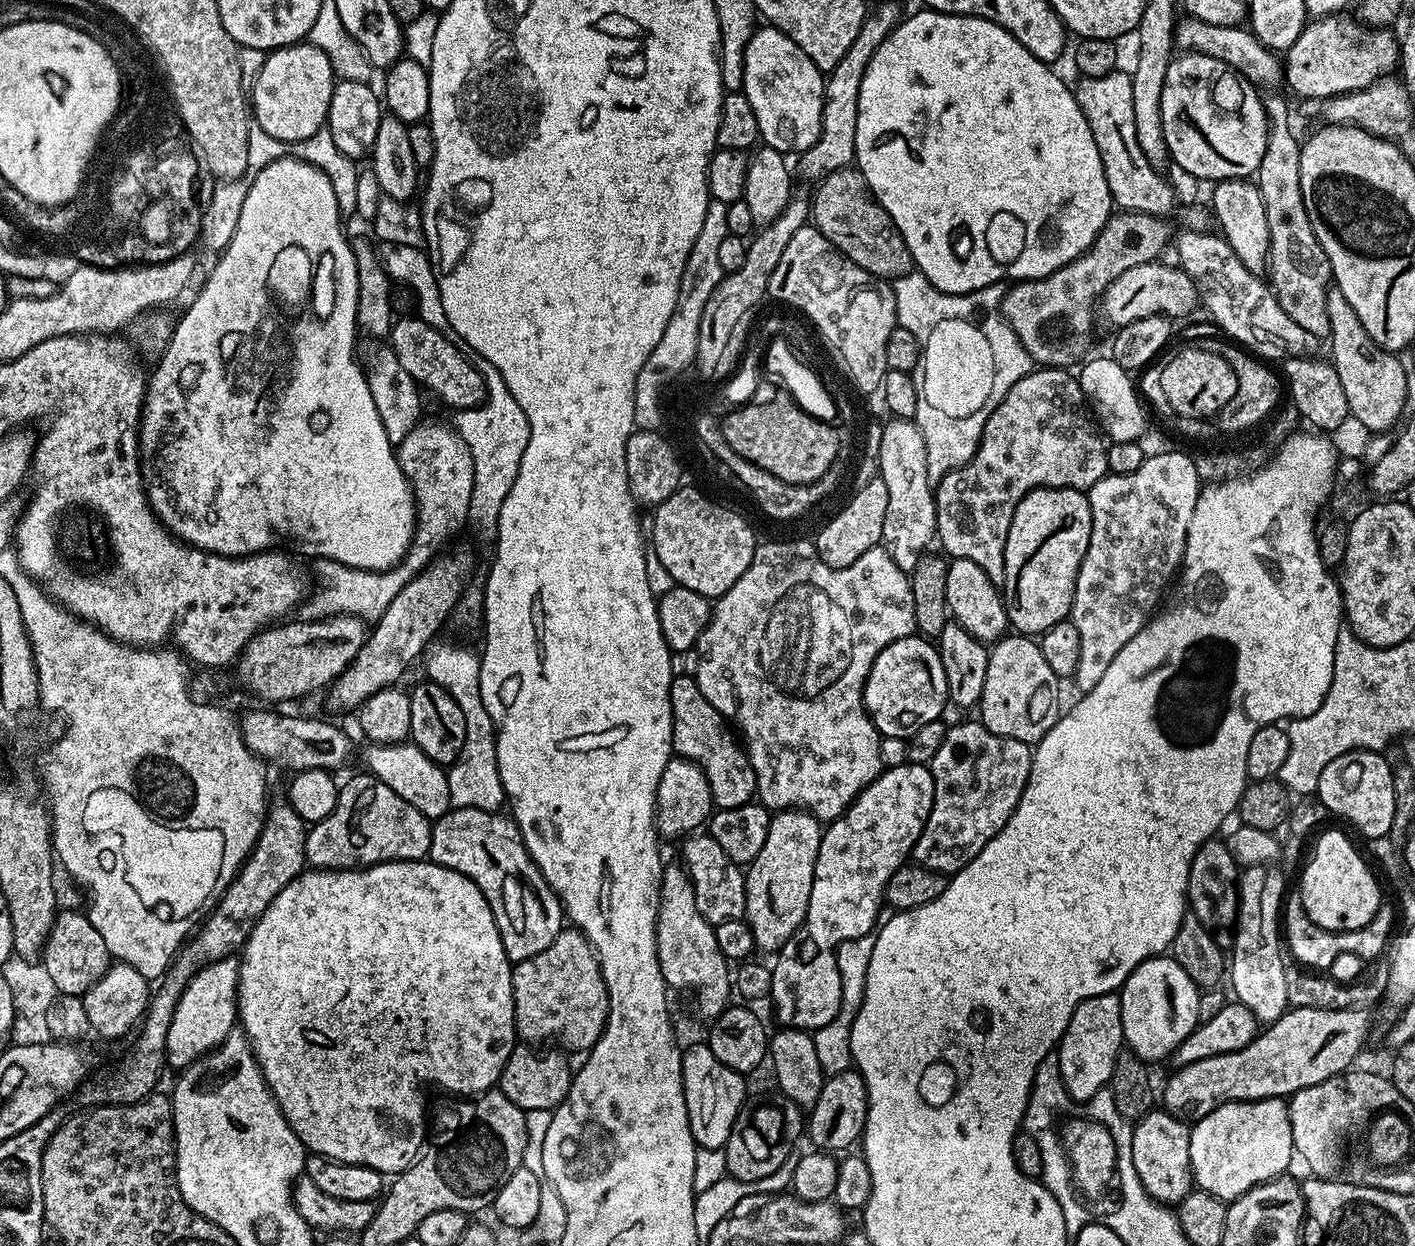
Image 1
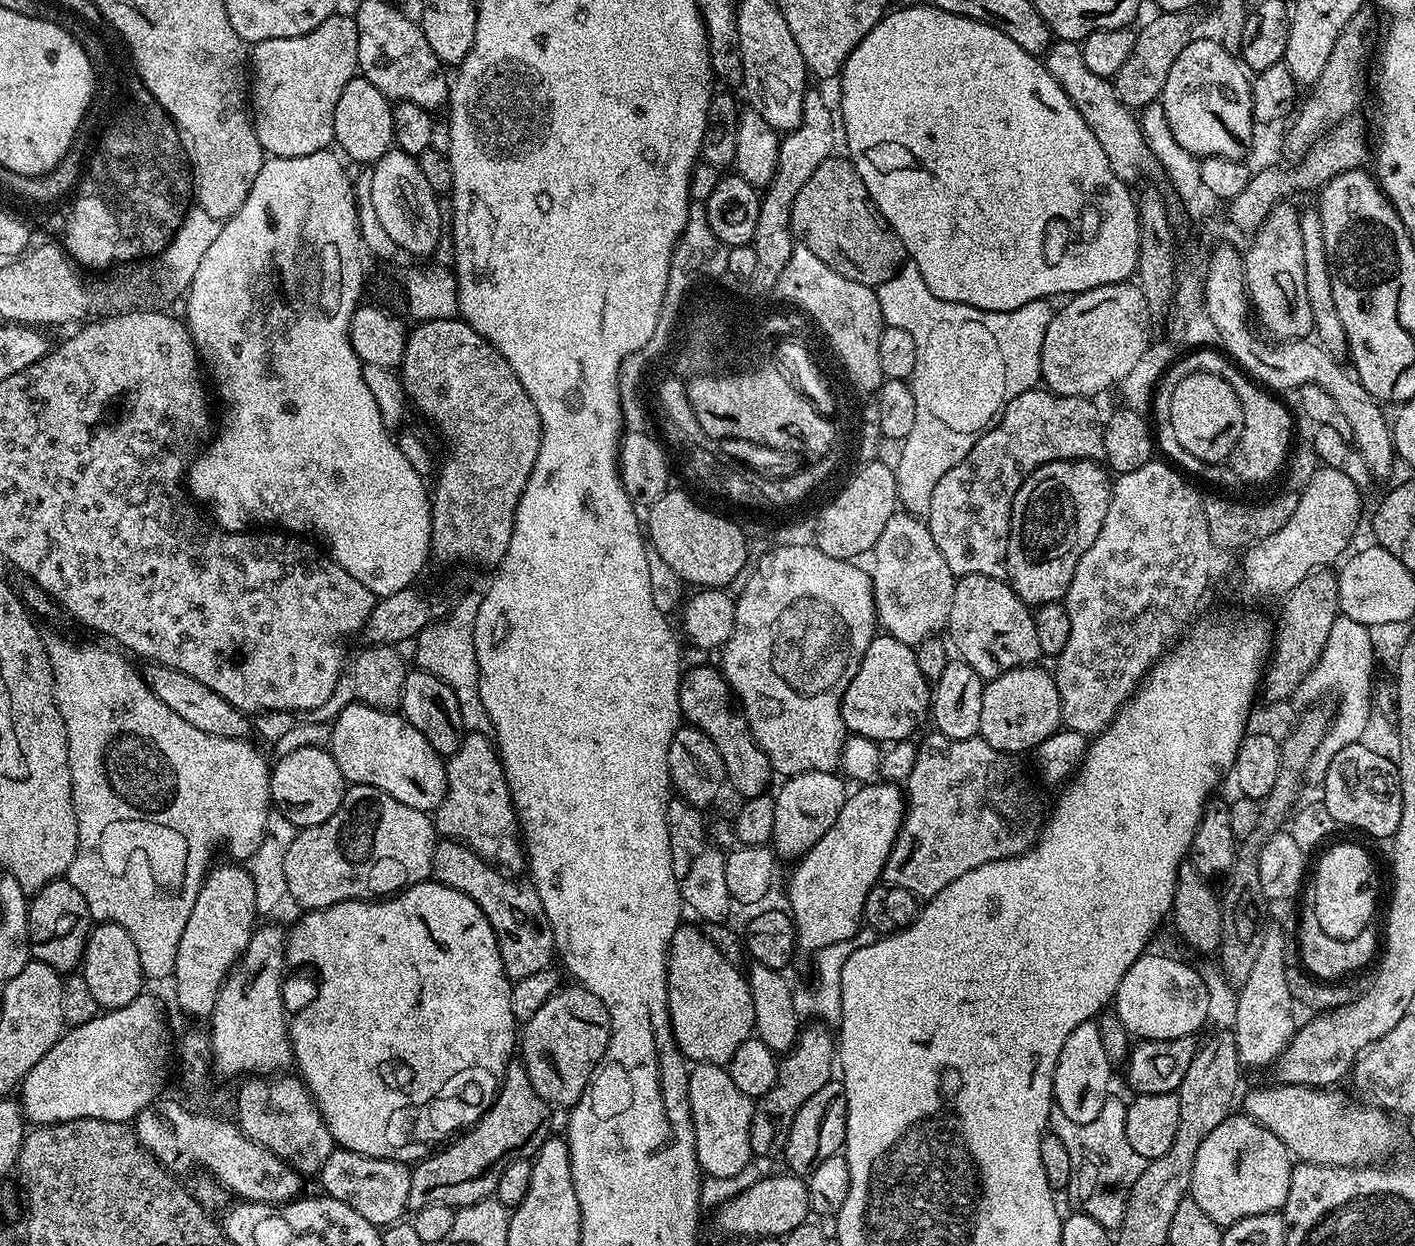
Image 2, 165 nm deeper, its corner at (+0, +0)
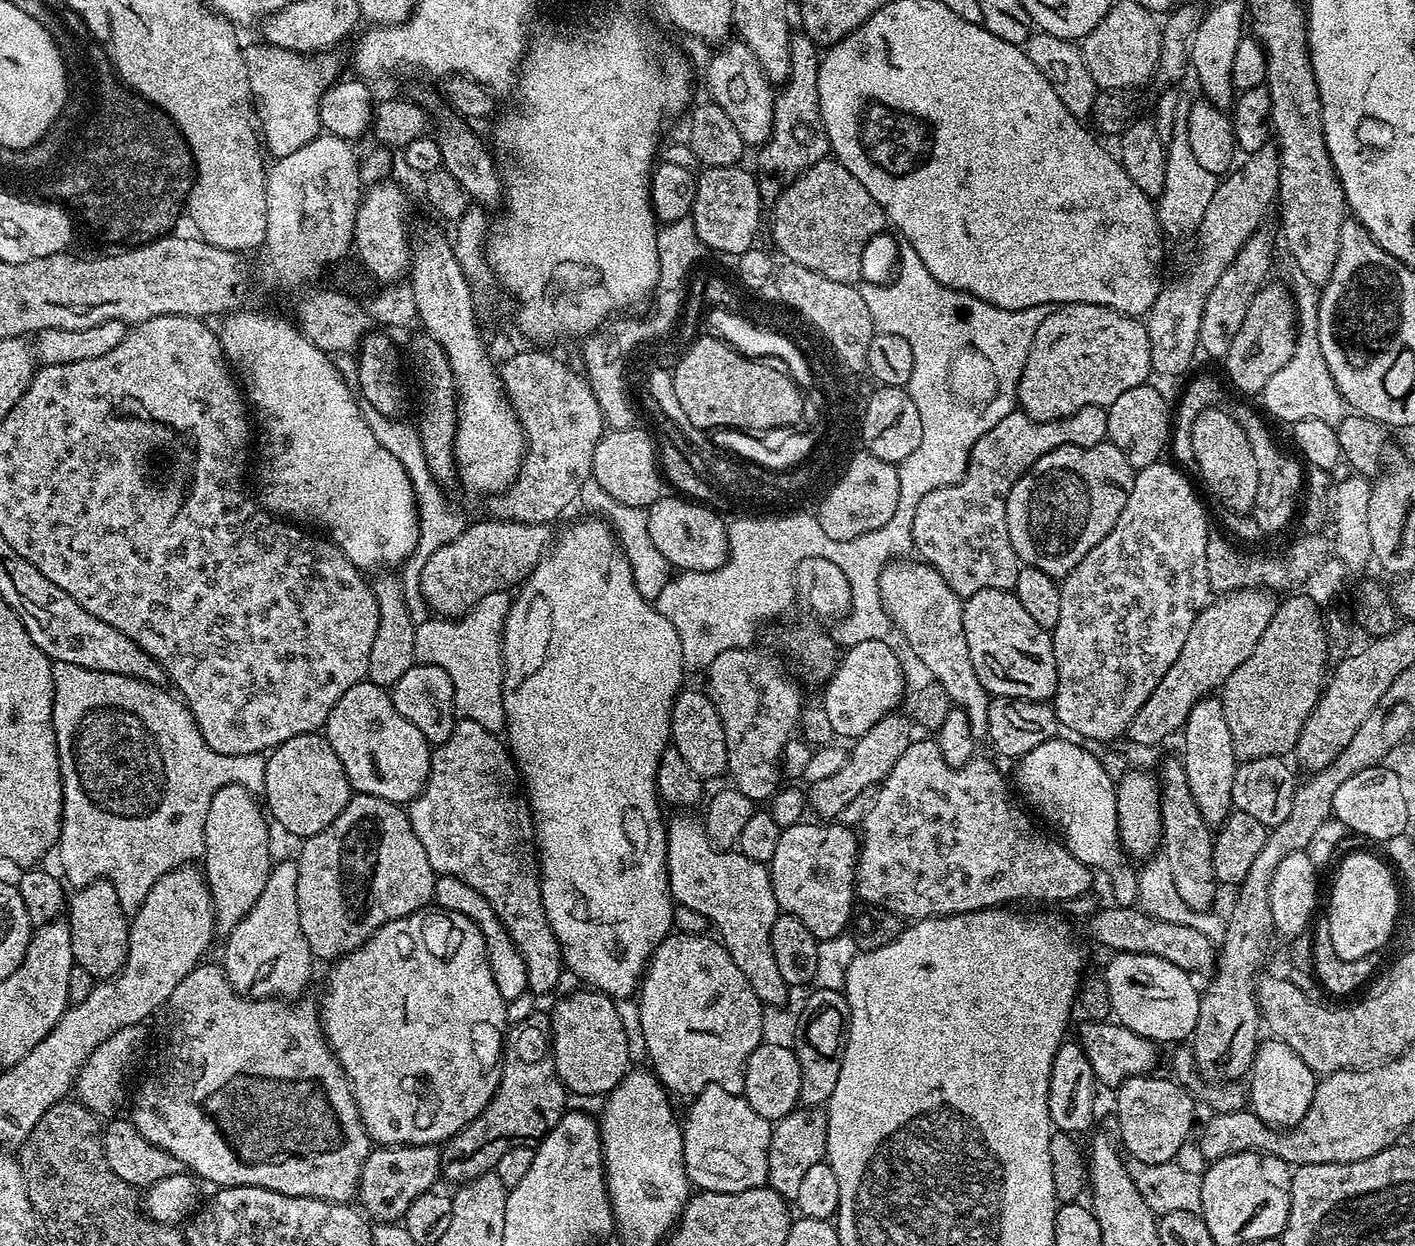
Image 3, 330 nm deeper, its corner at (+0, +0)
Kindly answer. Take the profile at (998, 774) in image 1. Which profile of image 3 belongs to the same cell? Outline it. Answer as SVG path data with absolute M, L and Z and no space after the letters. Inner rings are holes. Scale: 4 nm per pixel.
M916 738L910 746L906 746L902 758L894 762L894 770L890 770L887 778L876 788L874 806L870 806L870 814L866 814L862 825L864 836L862 832L859 837L860 855L856 857L856 895L863 903L885 908L905 921L915 922L928 920L932 916L953 916L959 912L977 912L983 908L1008 906L1013 903L1011 900L1076 900L1091 890L1093 869L1078 862L1078 858L1074 858L1074 854L1070 854L1059 839L1051 840L1047 831L1039 832L1036 829L1037 821L1019 803L1016 805L1012 801L1013 789L1010 784L1008 789L1003 774L990 761L980 759L973 758L966 766L955 768L946 762L946 758L942 758L942 750L938 750L935 739Z

